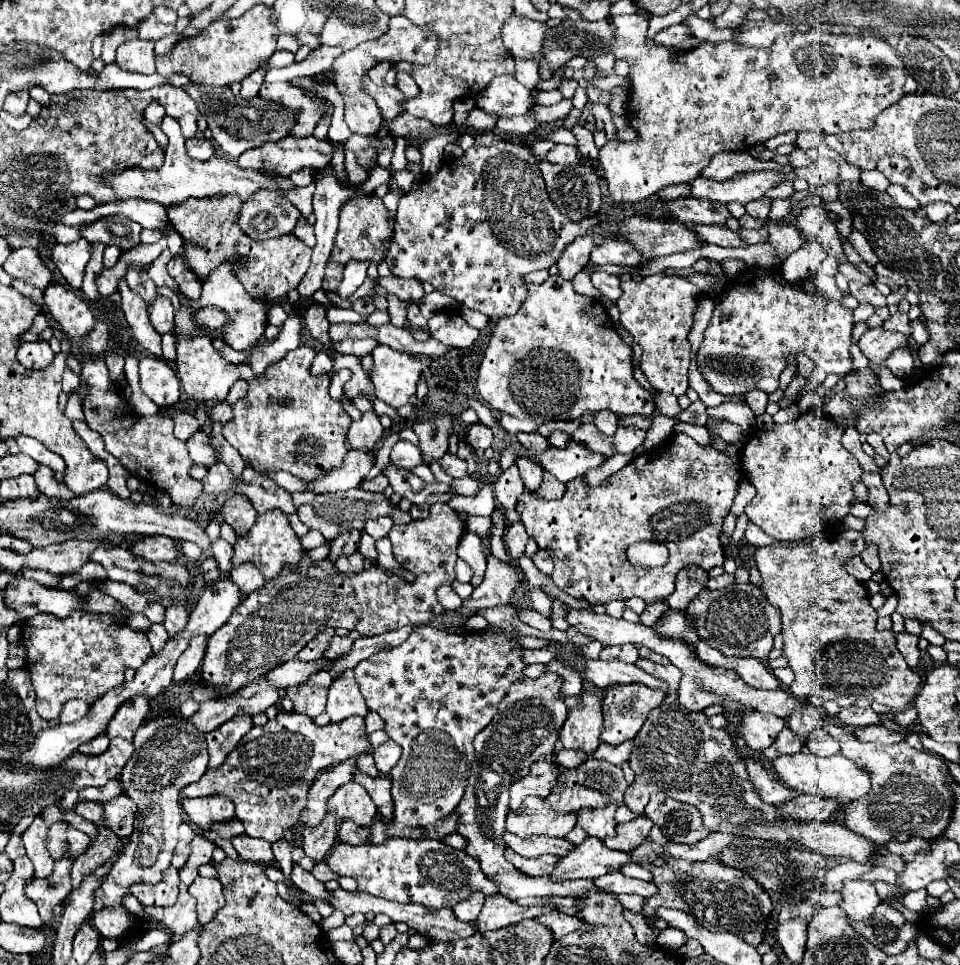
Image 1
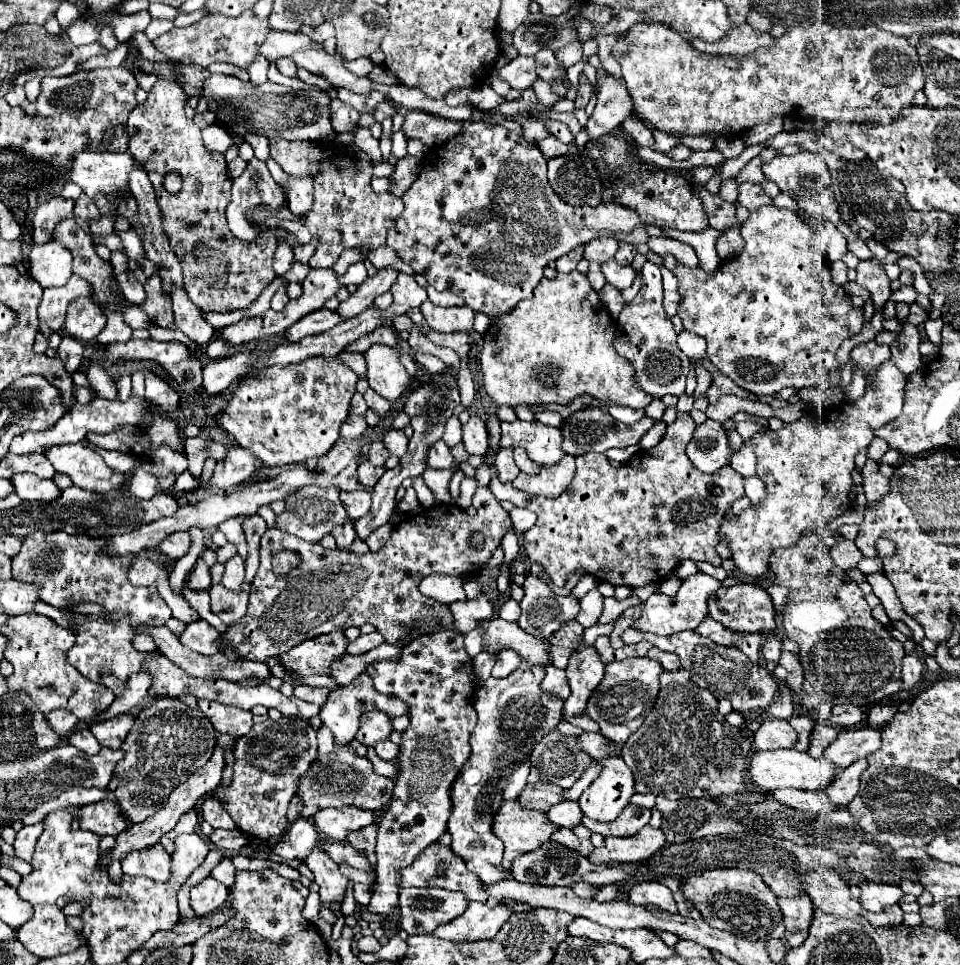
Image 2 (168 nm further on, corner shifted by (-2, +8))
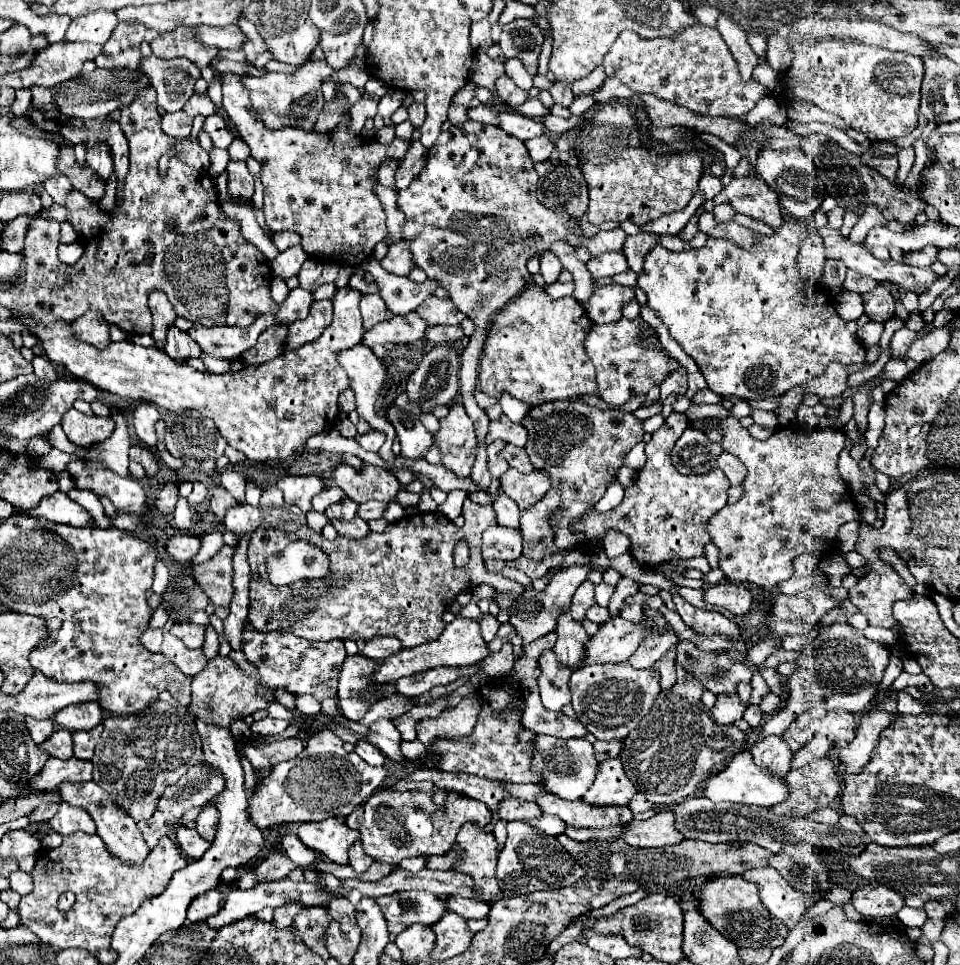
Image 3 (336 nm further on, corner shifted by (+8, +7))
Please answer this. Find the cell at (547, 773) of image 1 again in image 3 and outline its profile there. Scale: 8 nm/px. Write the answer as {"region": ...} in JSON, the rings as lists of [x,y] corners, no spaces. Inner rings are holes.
{"region":[[[538,735],[534,741],[534,757],[530,761],[530,769],[542,775],[542,785],[562,799],[580,799],[594,775],[598,771],[598,763],[594,759],[594,749],[586,739],[560,739],[554,735]]]}

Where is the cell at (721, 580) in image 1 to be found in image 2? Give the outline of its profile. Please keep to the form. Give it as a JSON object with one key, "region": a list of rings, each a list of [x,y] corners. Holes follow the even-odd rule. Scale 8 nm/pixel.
{"region":[[[692,574],[688,576],[678,594],[674,598],[668,598],[660,592],[654,592],[644,604],[642,604],[642,616],[638,620],[634,620],[632,628],[634,630],[640,630],[640,632],[652,632],[652,634],[658,634],[658,636],[672,636],[672,634],[678,634],[678,632],[684,632],[684,630],[694,630],[702,620],[704,616],[708,614],[706,610],[706,604],[708,604],[708,598],[720,588],[720,582],[708,574]]]}

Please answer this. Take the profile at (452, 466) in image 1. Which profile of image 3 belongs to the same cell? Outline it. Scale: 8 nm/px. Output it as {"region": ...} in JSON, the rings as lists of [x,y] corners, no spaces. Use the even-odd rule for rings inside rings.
{"region":[[[390,407],[388,409],[388,419],[396,429],[396,435],[400,437],[400,445],[402,445],[402,457],[406,459],[422,459],[428,449],[434,445],[432,435],[426,431],[426,427],[422,425],[420,417],[410,413],[410,411],[402,411],[398,407]]]}

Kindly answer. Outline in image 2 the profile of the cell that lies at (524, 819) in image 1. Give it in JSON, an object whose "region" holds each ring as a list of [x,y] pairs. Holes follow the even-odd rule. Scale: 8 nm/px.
{"region":[[[518,800],[504,802],[492,822],[492,832],[504,842],[504,870],[510,870],[510,864],[516,856],[532,852],[546,842],[556,828],[558,826],[554,826],[546,814],[524,810]]]}

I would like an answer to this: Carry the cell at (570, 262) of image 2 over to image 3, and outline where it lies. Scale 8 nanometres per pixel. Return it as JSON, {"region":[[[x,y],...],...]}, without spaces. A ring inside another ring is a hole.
{"region":[[[546,251],[546,253],[540,255],[540,273],[544,275],[548,285],[558,279],[560,271],[562,271],[562,263],[560,263],[560,259],[552,251]]]}

